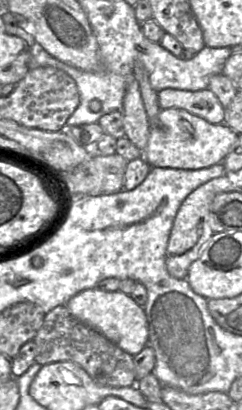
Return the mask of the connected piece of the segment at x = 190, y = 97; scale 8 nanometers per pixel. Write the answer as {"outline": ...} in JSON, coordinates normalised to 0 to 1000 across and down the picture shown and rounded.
{"outline":[[[690,215],[657,222],[649,237],[661,266],[740,263],[876,302],[930,298],[930,266],[864,217],[764,222]]]}

